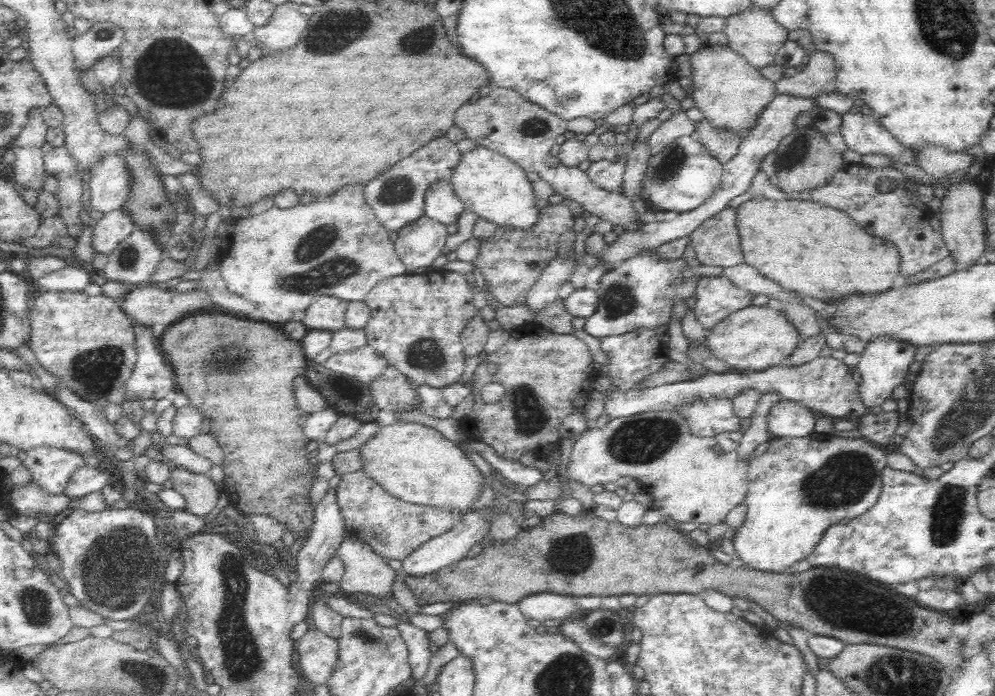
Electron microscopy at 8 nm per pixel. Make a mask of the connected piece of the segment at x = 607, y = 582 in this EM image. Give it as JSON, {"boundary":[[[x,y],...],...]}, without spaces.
{"boundary":[[[583,510],[580,514],[568,515],[562,512],[556,514],[552,513],[546,518],[541,519],[541,521],[533,521],[525,525],[520,534],[514,538],[512,544],[501,544],[500,542],[493,541],[491,543],[485,544],[483,551],[472,558],[466,558],[460,560],[460,562],[455,562],[442,570],[436,570],[432,574],[426,574],[426,576],[412,576],[405,575],[403,583],[408,587],[414,594],[415,598],[418,600],[418,605],[420,607],[428,606],[428,604],[437,604],[438,602],[470,602],[474,599],[480,599],[484,597],[494,598],[497,602],[506,602],[515,604],[521,599],[524,599],[530,594],[538,593],[554,593],[559,595],[565,595],[567,597],[581,597],[581,596],[618,596],[620,594],[648,594],[648,593],[688,593],[696,594],[702,592],[702,590],[708,590],[708,588],[715,588],[728,597],[739,596],[746,597],[746,599],[753,600],[756,604],[762,606],[768,613],[774,616],[776,620],[782,620],[786,625],[796,626],[802,628],[802,630],[808,630],[815,635],[830,636],[832,638],[837,638],[844,643],[849,644],[875,644],[880,646],[887,646],[896,649],[906,649],[918,654],[923,654],[924,656],[933,658],[938,662],[941,662],[944,666],[948,667],[953,673],[961,671],[963,662],[967,659],[970,652],[964,647],[964,640],[962,640],[958,635],[954,633],[953,626],[955,625],[956,614],[955,613],[940,613],[939,611],[930,611],[926,608],[917,606],[917,604],[908,597],[900,596],[894,594],[892,590],[888,588],[882,588],[874,582],[870,582],[868,578],[860,578],[858,574],[852,574],[852,571],[843,571],[842,569],[836,568],[826,568],[826,567],[812,567],[802,573],[768,573],[762,572],[756,569],[745,569],[740,567],[737,569],[728,567],[720,563],[713,555],[710,555],[704,547],[699,547],[694,544],[686,534],[682,534],[676,528],[670,527],[668,524],[660,523],[655,526],[647,526],[641,523],[636,527],[628,527],[620,524],[620,522],[605,522],[600,517],[598,517],[591,510]]]}

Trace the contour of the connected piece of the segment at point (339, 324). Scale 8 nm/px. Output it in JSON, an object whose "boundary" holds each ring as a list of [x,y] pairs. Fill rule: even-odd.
{"boundary":[[[320,295],[305,310],[302,322],[307,330],[336,332],[345,327],[347,302],[336,297]]]}

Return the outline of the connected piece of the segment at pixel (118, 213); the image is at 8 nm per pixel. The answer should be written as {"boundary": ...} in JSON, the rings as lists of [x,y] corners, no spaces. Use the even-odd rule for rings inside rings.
{"boundary":[[[125,208],[104,212],[96,218],[91,234],[95,252],[110,253],[135,228],[131,212]]]}

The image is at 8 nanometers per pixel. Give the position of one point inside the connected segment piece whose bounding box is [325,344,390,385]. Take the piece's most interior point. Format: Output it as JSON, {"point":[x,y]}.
{"point":[366,364]}

